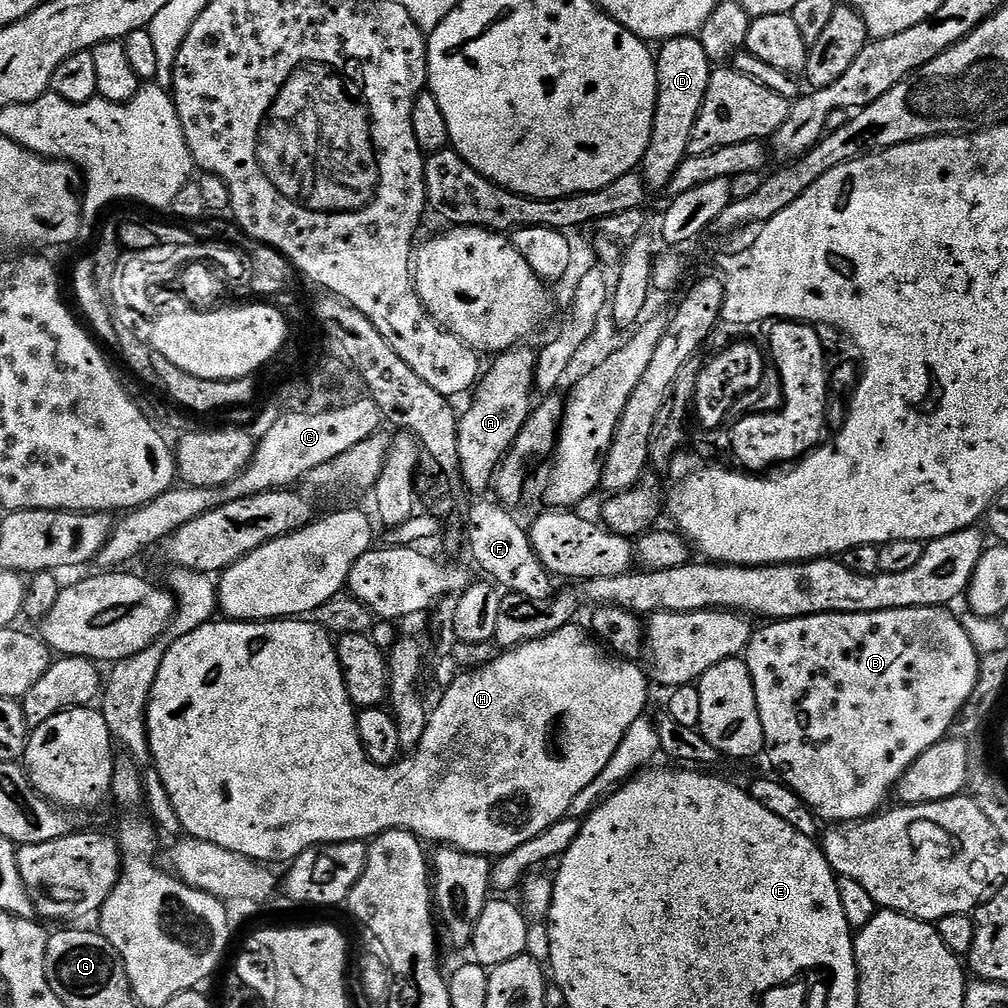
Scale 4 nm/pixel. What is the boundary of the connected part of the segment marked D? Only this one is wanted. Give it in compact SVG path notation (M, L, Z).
M675 36L663 41L655 53L656 62L656 109L652 123L652 137L646 146L646 154L642 161L642 175L645 185L656 192L663 193L674 178L674 170L682 166L682 162L690 155L688 147L694 134L694 126L698 122L698 114L702 110L702 102L706 98L706 90L710 86L710 78L714 71L711 60L706 58L706 50L702 50L702 42L696 36Z

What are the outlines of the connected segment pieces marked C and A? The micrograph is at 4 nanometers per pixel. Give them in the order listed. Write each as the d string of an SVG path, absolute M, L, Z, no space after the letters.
M369 398L356 400L353 404L344 404L327 408L324 412L315 410L288 410L283 413L264 432L264 437L259 437L256 452L252 460L246 466L246 470L238 478L234 478L230 483L224 484L220 488L189 488L187 486L173 486L167 492L163 492L158 498L154 498L149 504L144 504L141 508L133 508L125 511L123 515L115 521L108 541L102 546L98 557L99 567L104 570L120 570L131 562L135 556L143 554L147 548L154 544L159 545L162 541L172 536L186 522L192 522L194 518L200 518L210 510L218 506L226 506L238 498L246 498L254 494L263 492L274 492L277 490L288 490L303 481L316 467L323 463L330 462L331 459L338 458L340 454L357 446L360 442L365 442L372 435L377 433L382 425L382 417L378 406Z
M521 342L515 348L507 348L499 353L492 365L487 365L474 391L468 409L459 417L457 426L458 458L465 489L469 493L484 494L492 488L496 468L504 461L504 455L512 448L512 443L522 426L532 415L534 407L534 385L536 382L537 349L527 348Z

